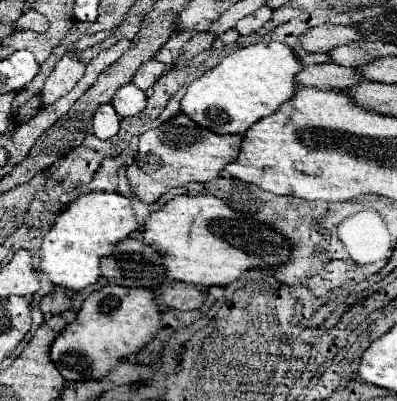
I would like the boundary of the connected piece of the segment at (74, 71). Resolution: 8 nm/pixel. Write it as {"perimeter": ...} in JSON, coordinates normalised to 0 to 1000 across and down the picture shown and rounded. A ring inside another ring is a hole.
{"perimeter":[[[249,77],[239,87],[224,87],[224,92],[209,92],[199,97],[194,107],[184,107],[174,117],[174,127],[164,127],[159,147],[144,157],[144,172],[134,172],[134,182],[123,187],[123,197],[113,202],[108,222],[98,227],[103,237],[103,252],[108,252],[108,267],[118,262],[134,262],[144,247],[154,247],[159,237],[169,237],[189,212],[194,202],[209,192],[214,182],[214,162],[199,152],[194,132],[219,122],[219,117],[234,117],[254,102],[264,102],[285,77]]]}

